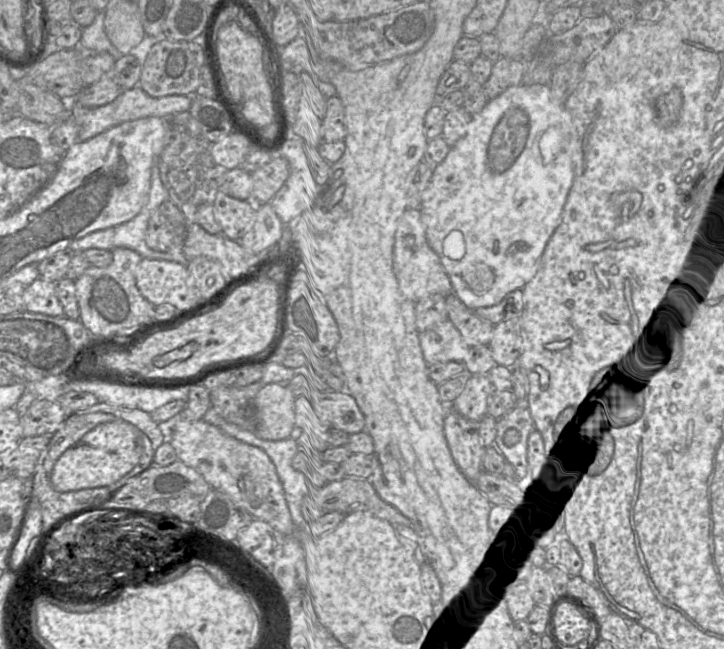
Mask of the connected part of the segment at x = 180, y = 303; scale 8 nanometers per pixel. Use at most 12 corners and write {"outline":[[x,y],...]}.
{"outline":[[142,258],[141,295],[184,310],[206,301],[186,265]]}

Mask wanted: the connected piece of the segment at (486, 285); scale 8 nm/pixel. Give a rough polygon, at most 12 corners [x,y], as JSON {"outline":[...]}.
{"outline":[[549,86],[489,100],[422,194],[469,309],[536,275],[573,184]]}

